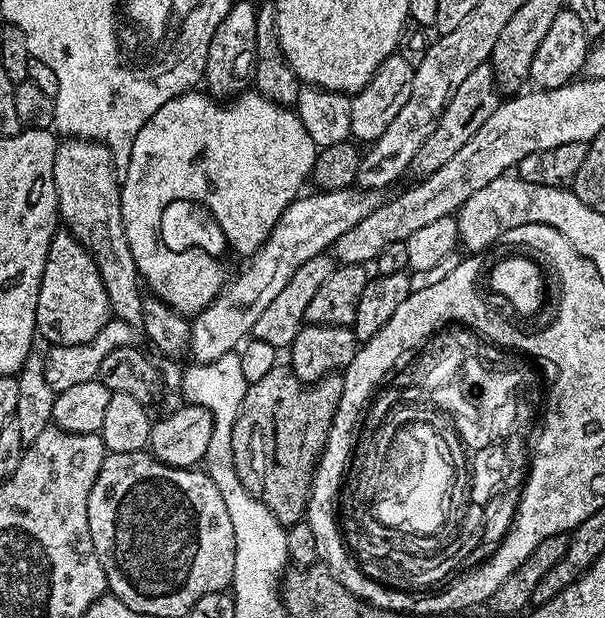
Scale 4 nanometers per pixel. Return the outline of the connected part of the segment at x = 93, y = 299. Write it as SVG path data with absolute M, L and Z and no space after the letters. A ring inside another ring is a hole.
M57 230L46 253L46 269L42 269L42 285L38 289L36 330L39 338L44 338L45 344L53 347L86 345L86 341L102 333L111 315L106 285L102 285L98 265L94 265L90 253L74 238L71 231Z

